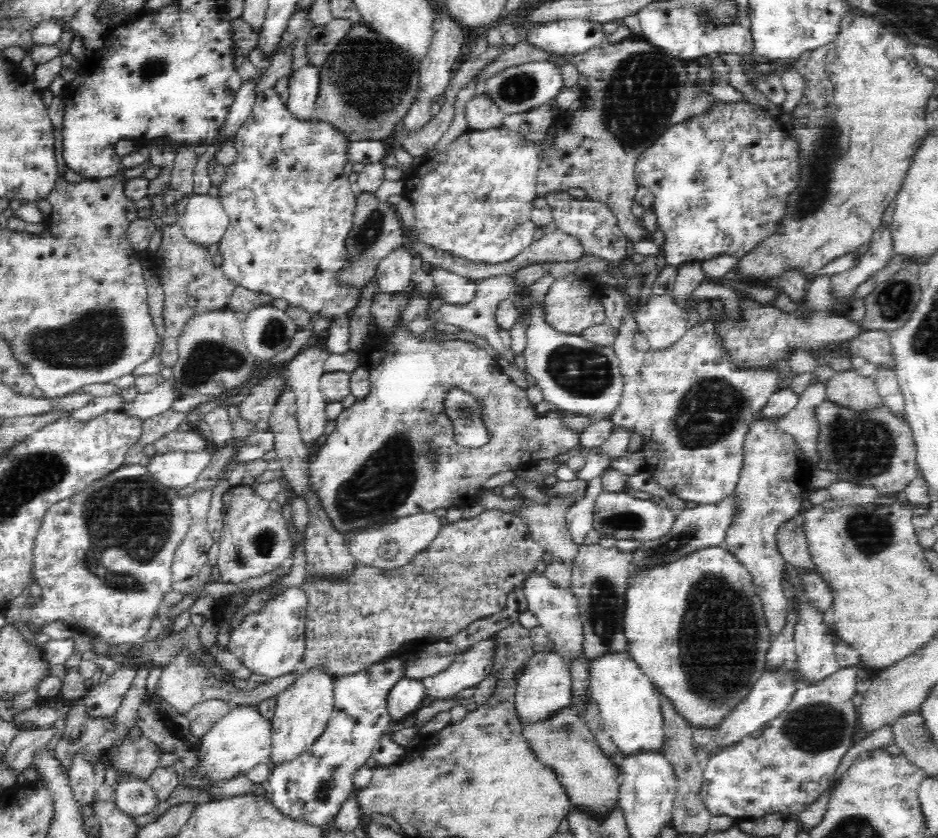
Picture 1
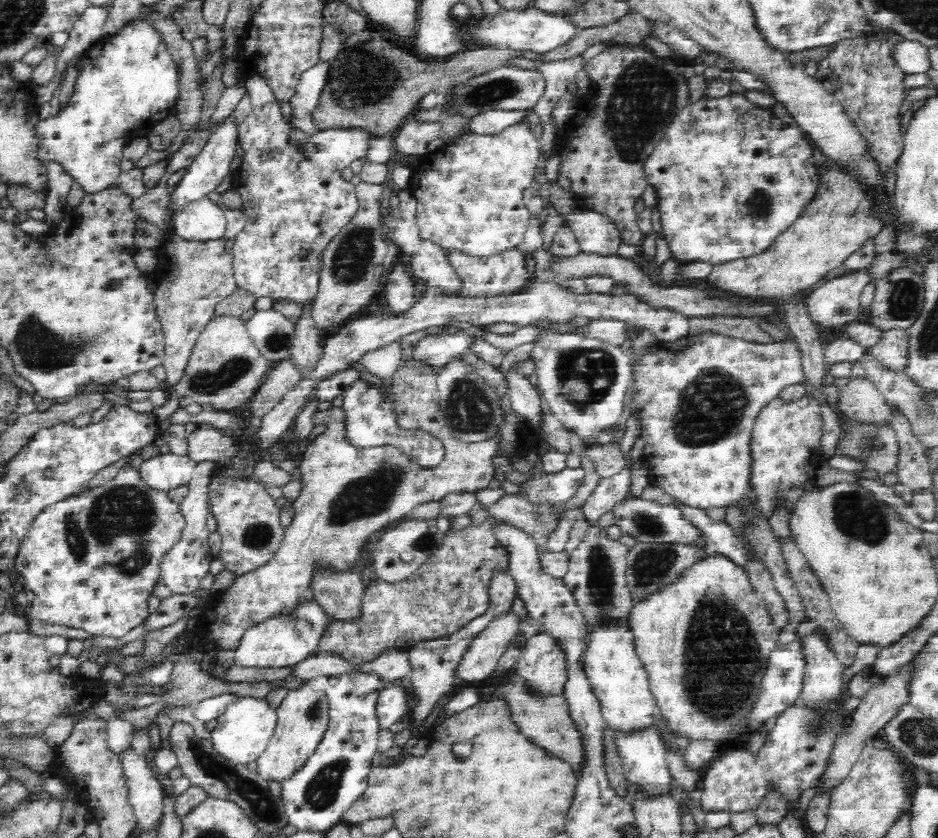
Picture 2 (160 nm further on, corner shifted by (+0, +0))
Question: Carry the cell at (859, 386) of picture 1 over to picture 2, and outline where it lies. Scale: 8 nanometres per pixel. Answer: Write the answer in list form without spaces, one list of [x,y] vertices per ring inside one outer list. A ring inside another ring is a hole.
[[[849,377],[848,382],[838,387],[839,410],[844,412],[852,420],[859,420],[864,423],[888,423],[891,419],[892,413],[888,402],[884,399],[884,395],[864,377]]]

